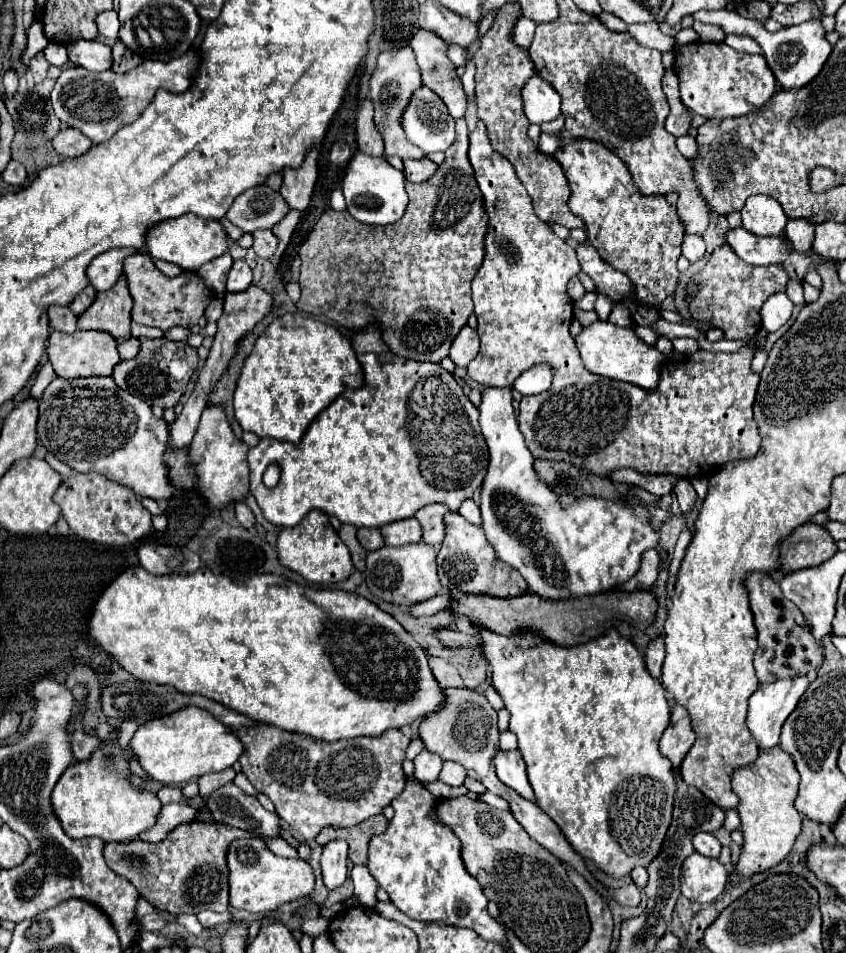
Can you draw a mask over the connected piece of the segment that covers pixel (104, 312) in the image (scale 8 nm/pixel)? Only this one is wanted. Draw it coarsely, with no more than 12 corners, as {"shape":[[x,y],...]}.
{"shape":[[122,279],[78,315],[78,329],[132,337],[132,297]]}

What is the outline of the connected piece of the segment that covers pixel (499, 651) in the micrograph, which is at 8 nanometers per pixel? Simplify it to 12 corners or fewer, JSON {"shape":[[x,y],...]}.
{"shape":[[478,629],[536,803],[608,875],[672,819],[666,691],[610,629]]}

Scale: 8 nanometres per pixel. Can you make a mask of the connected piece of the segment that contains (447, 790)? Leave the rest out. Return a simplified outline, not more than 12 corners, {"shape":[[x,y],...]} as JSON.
{"shape":[[440,781],[422,783],[434,797],[452,799],[466,795],[468,789],[448,787]]}

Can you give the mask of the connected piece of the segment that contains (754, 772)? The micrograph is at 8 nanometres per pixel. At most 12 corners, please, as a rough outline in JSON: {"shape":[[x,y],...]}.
{"shape":[[780,747],[732,777],[744,843],[730,885],[790,853],[800,775]]}

